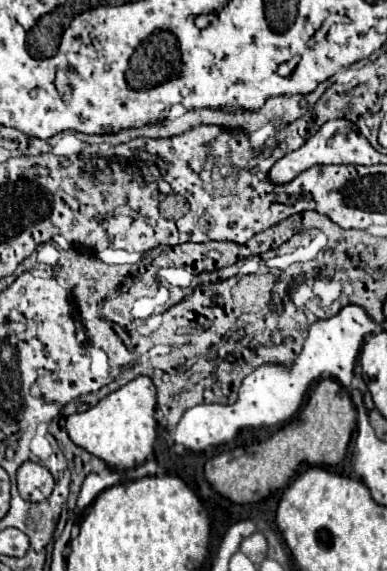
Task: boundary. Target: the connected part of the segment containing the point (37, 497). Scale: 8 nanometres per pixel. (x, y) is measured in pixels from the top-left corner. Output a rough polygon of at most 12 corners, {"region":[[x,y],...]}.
{"region":[[42,464],[18,468],[20,496],[46,500],[54,488],[52,474]]}

